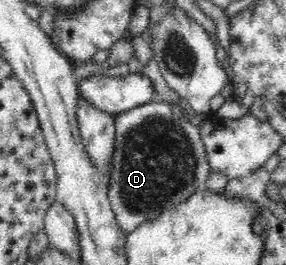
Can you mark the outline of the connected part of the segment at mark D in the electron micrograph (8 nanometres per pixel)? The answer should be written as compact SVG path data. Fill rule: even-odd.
M152 100L115 115L112 171L108 178L108 199L116 221L125 233L143 222L157 220L165 210L175 208L197 190L205 188L211 172L200 128L165 101Z

